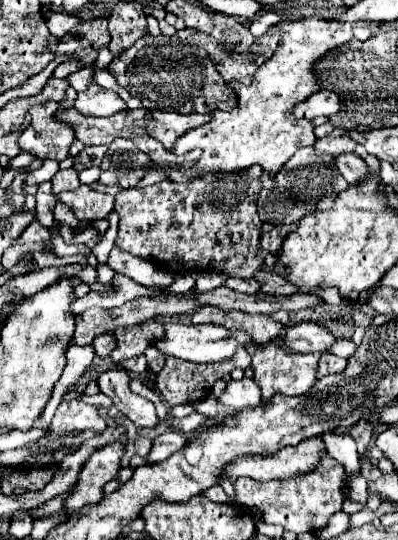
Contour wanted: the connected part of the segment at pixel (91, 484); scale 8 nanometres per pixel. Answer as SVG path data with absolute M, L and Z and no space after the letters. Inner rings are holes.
M114 442L100 450L96 450L84 464L78 474L76 484L70 490L70 496L64 500L64 510L68 514L80 510L88 502L96 504L104 498L102 488L106 482L114 480L120 470L120 456L124 452L124 444Z

